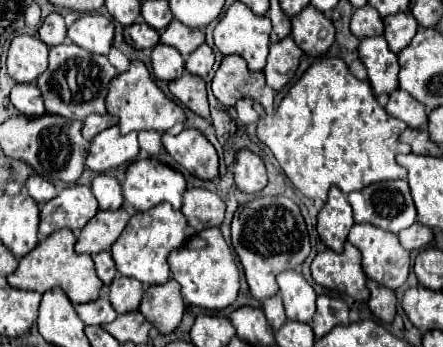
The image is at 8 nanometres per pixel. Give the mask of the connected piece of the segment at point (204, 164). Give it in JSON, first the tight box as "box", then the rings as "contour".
{"box":[163,129,219,181],"contour":[[[183,129],[179,135],[163,133],[167,153],[189,173],[203,181],[213,181],[219,175],[219,157],[215,147],[197,129]]]}

